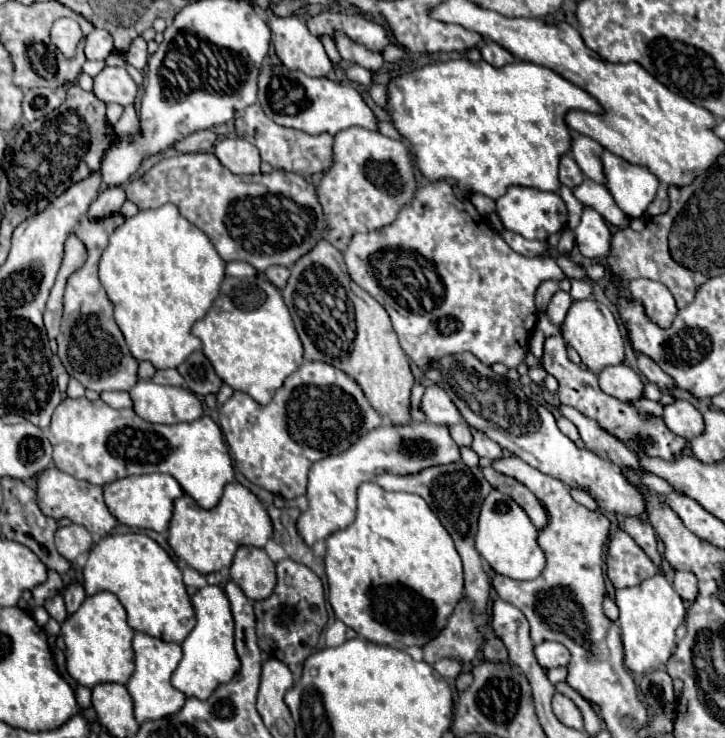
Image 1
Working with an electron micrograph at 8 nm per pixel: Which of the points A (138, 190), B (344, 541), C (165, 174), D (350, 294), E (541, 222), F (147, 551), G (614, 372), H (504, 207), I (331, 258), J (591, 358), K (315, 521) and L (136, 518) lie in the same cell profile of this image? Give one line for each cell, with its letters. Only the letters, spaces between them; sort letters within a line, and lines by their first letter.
A C
B
D I
E H
F
G
J
K
L

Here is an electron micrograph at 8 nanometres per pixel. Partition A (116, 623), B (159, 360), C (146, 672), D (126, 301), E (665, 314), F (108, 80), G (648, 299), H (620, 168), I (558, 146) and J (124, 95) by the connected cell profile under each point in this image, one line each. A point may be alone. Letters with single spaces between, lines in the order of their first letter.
A
B D
C
E G
F J
H
I

